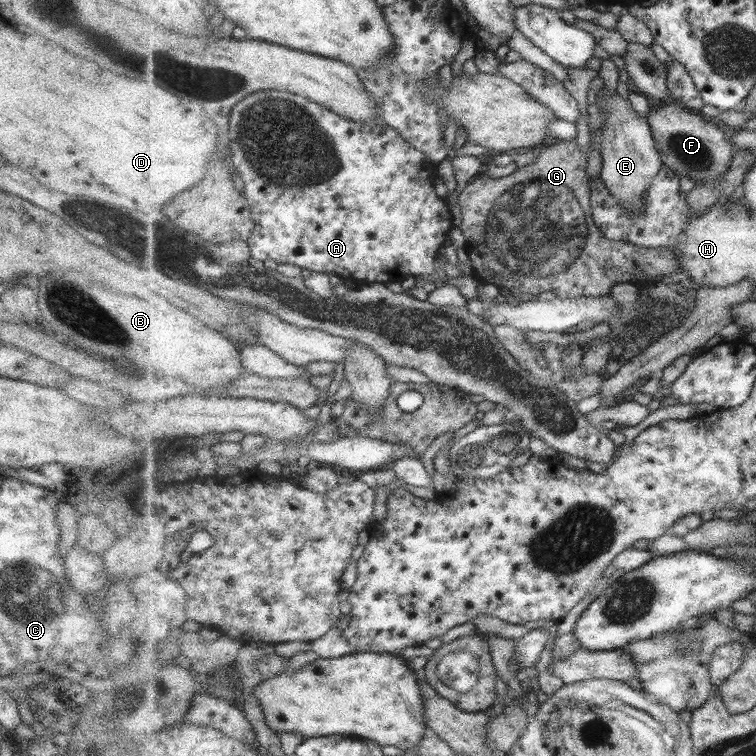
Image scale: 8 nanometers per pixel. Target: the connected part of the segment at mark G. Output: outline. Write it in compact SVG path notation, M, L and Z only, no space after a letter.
M575 138L568 141L558 139L550 146L540 147L536 152L537 156L534 163L516 169L513 173L503 178L489 178L487 174L484 174L467 185L458 198L458 204L463 216L461 230L466 242L464 248L466 253L469 253L469 258L471 258L473 276L481 281L483 285L496 284L498 287L510 292L511 295L520 301L531 301L533 296L537 296L537 294L541 294L545 290L555 293L560 298L575 300L582 296L604 296L610 294L611 288L617 282L630 281L637 283L640 280L653 282L662 278L663 275L671 276L671 274L680 274L682 280L687 280L687 274L681 269L679 257L675 255L675 251L671 251L671 249L637 247L624 241L610 240L601 233L593 217L592 190L590 189L589 176L587 176L587 156L579 148Z

